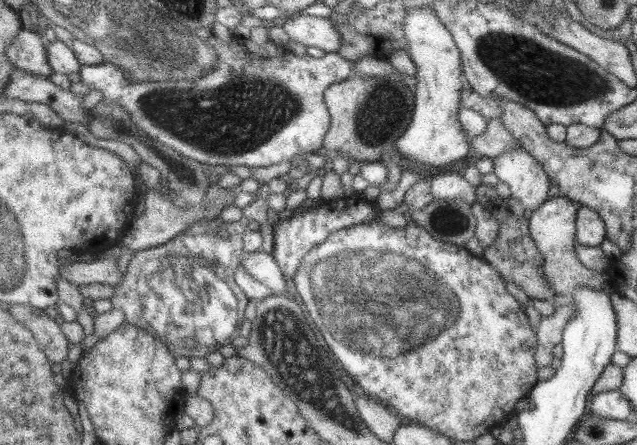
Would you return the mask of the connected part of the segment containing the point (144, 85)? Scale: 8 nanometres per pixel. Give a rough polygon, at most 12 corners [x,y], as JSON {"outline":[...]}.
{"outline":[[206,39],[195,80],[80,65],[152,141],[267,167],[322,147],[337,52]]}

